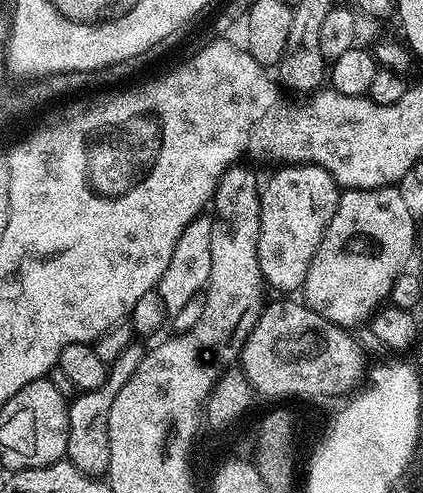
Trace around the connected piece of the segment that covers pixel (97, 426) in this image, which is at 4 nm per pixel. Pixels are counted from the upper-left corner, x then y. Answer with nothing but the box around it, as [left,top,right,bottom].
[65,341,147,477]

